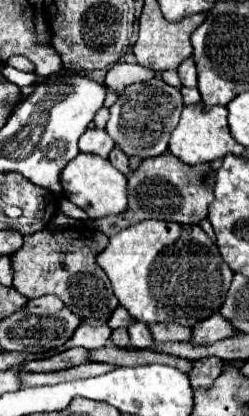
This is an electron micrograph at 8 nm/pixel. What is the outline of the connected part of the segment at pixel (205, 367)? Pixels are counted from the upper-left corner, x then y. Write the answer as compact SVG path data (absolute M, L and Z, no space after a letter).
M205 357L195 363L197 365L189 373L193 387L209 387L209 383L213 383L213 379L217 379L223 371L223 361L217 357Z

